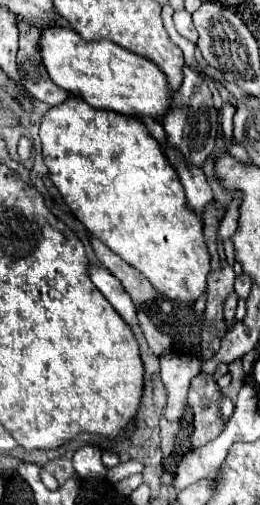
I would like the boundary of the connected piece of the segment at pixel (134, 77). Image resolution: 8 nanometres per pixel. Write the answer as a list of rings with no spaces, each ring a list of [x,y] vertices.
[[[46,25],[40,31],[38,49],[50,79],[70,95],[82,97],[96,109],[110,109],[122,115],[142,113],[156,119],[164,115],[172,103],[164,73],[160,73],[152,61],[146,61],[112,41],[100,39],[88,43],[70,27]]]

